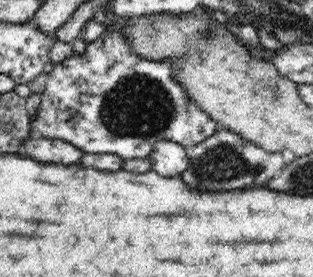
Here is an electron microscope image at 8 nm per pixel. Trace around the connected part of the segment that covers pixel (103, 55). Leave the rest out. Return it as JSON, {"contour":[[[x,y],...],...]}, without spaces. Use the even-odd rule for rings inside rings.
{"contour":[[[107,30],[100,37],[101,48],[93,48],[93,42],[89,42],[85,52],[55,63],[53,70],[43,75],[38,89],[40,105],[30,119],[31,133],[39,132],[43,138],[67,142],[83,153],[113,154],[127,159],[150,156],[159,141],[175,142],[188,149],[217,132],[217,122],[190,100],[187,91],[172,76],[169,63],[137,58],[120,30]]]}

